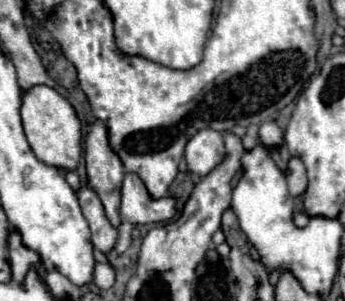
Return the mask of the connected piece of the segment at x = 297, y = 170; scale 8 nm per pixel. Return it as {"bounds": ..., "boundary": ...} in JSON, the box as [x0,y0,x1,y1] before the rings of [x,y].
{"bounds":[287,157,307,197],"boundary":[[[291,157],[291,161],[289,161],[287,183],[289,183],[289,191],[293,197],[303,195],[307,189],[307,169],[305,169],[303,161],[297,157]]]}

